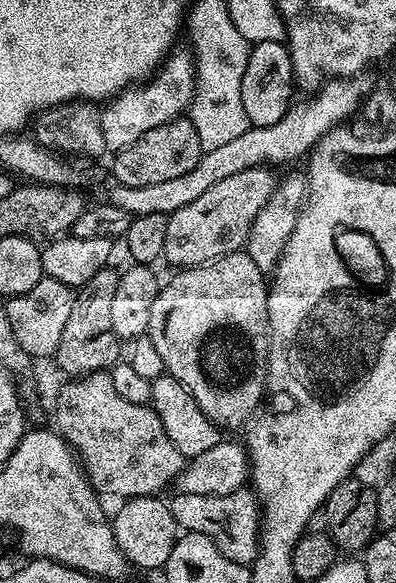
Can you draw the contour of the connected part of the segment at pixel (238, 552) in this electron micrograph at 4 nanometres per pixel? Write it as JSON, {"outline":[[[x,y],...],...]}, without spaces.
{"outline":[[[240,490],[233,494],[185,494],[179,492],[170,497],[171,513],[183,532],[205,534],[229,558],[238,564],[254,564],[259,557],[259,534],[261,531],[261,509],[255,493]]]}

